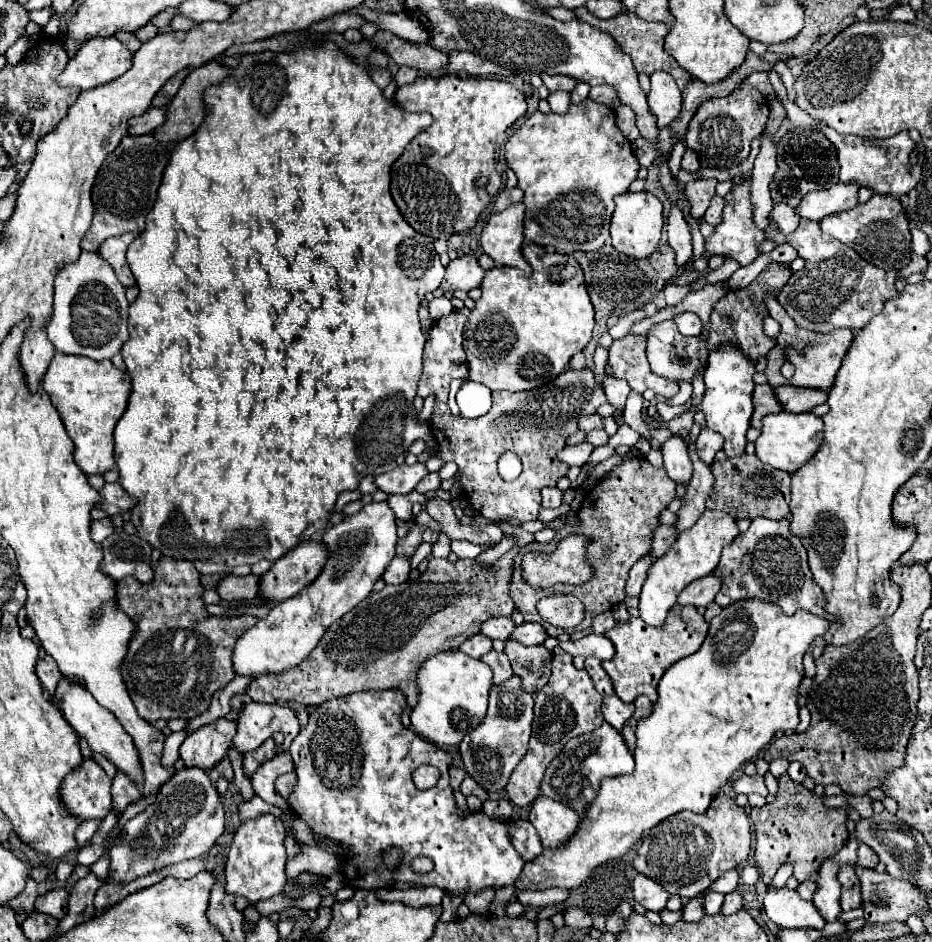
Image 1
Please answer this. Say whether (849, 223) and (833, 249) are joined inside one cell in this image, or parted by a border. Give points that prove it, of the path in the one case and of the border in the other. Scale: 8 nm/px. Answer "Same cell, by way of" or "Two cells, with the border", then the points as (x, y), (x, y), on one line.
Two cells, with the border (820, 223), (823, 234), (836, 238), (845, 246), (859, 253), (863, 260), (885, 270)

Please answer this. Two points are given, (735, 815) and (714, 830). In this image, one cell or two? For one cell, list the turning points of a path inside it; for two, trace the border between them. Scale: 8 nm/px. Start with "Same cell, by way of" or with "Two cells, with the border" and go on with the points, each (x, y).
Same cell, by way of (734, 813)

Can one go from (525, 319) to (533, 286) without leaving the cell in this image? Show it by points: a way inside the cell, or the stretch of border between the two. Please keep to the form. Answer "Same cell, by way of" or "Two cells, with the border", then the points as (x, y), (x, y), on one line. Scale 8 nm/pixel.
Same cell, by way of (531, 295)

